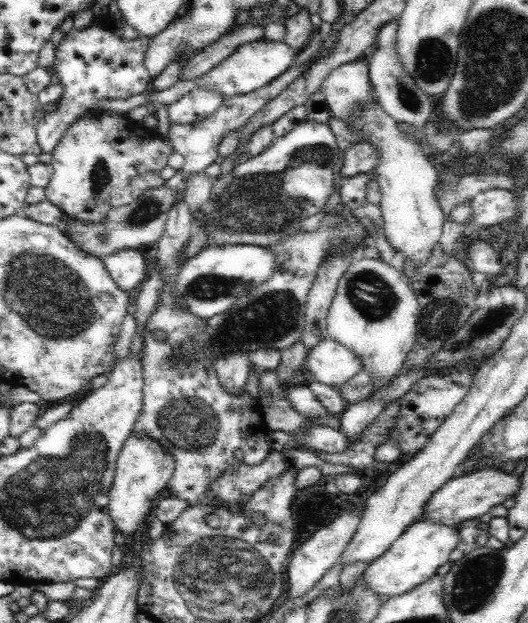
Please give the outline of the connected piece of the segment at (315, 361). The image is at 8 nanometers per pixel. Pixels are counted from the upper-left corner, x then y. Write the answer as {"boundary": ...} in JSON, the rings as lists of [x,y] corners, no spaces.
{"boundary":[[[326,336],[309,348],[305,366],[318,383],[337,387],[360,371],[360,359],[338,341]]]}

